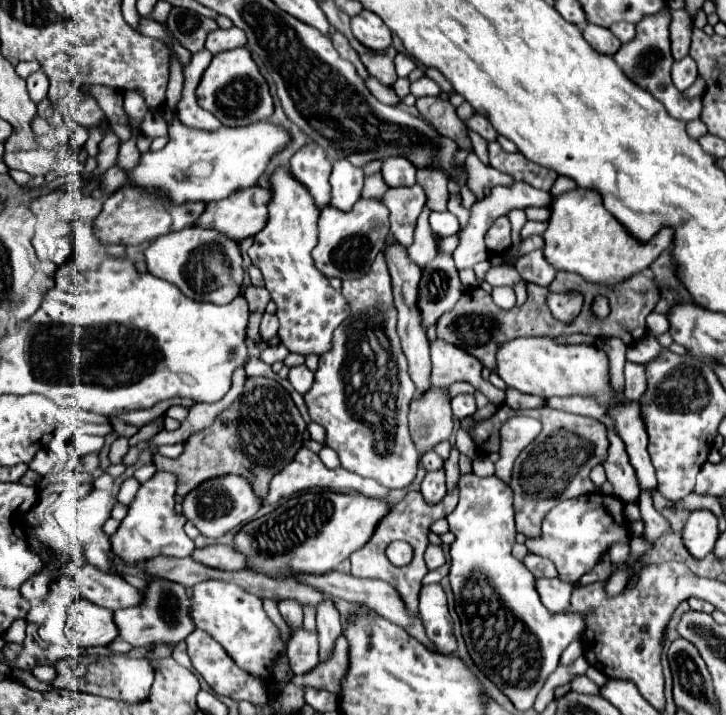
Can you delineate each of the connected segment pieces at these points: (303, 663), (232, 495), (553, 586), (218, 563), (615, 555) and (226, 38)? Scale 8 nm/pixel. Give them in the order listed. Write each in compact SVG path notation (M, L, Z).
M289 626L287 638L287 656L293 674L305 674L319 662L319 638L317 630L309 632L303 626Z
M215 478L211 482L203 482L203 486L195 488L183 500L183 516L205 536L211 540L221 538L225 532L233 530L235 526L251 520L259 510L259 500L251 490L251 484L245 478Z
M537 578L535 590L539 592L539 598L545 608L549 608L551 612L563 612L571 598L573 584L567 584L559 578Z
M211 544L205 548L197 548L193 558L205 566L217 568L217 570L245 570L247 560L241 552L235 550L235 546L221 546Z
M615 542L609 549L611 562L623 562L625 558L629 558L629 552L631 552L629 542Z
M229 28L229 30L215 30L207 36L207 42L205 42L205 48L215 56L219 52L225 52L225 50L233 50L233 48L239 48L239 46L245 46L247 44L247 38L243 34L243 30L239 28Z

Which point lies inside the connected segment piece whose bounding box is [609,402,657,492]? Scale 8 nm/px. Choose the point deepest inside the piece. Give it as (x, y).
(630, 427)

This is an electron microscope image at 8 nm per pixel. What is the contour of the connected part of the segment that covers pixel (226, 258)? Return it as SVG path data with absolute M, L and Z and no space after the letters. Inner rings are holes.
M191 226L173 234L163 234L147 246L145 256L147 256L147 268L151 274L179 286L179 290L193 300L227 304L243 292L241 248L239 248L239 242L231 240L223 232ZM189 256L191 256L191 286L183 276Z

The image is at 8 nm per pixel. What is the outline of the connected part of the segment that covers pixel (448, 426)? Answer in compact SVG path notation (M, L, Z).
M431 388L429 394L423 394L423 398L413 398L409 412L409 432L419 454L425 454L439 442L451 438L453 418L447 390Z

